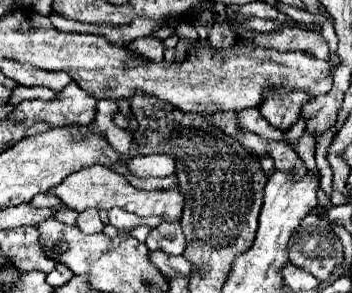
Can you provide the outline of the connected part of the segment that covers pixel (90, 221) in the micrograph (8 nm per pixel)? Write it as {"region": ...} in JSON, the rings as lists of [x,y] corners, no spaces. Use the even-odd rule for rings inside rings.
{"region":[[[83,211],[79,213],[79,229],[87,235],[93,235],[93,233],[101,233],[103,231],[103,221],[99,219],[99,211]]]}

